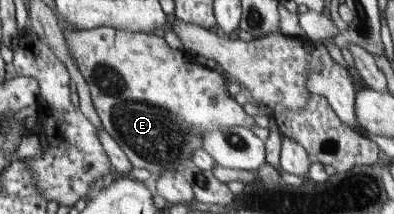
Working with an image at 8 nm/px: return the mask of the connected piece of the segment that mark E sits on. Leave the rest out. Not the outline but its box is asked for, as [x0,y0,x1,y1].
[60,23,255,177]

